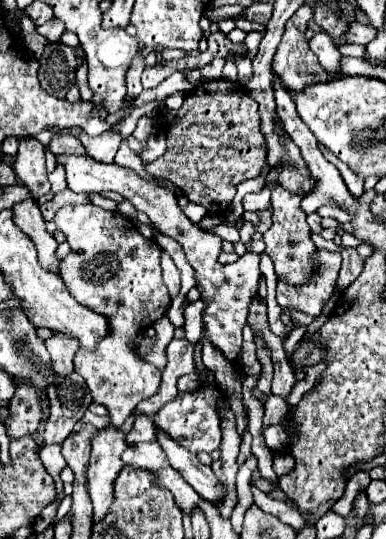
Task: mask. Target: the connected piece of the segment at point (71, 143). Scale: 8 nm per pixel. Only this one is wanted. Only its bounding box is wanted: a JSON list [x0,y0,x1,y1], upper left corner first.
[49,136,87,156]

